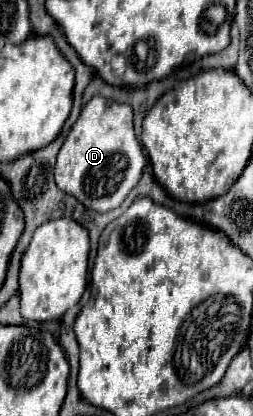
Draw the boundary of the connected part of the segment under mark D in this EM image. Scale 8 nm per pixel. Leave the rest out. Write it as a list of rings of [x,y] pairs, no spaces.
[[[93,96],[81,110],[79,120],[73,124],[57,154],[55,182],[63,192],[75,196],[85,208],[109,212],[117,208],[139,182],[143,166],[145,156],[133,130],[133,108],[103,96]]]

